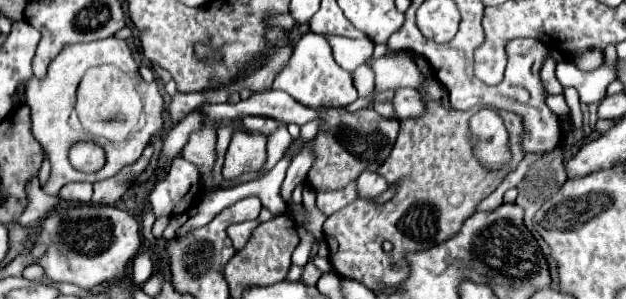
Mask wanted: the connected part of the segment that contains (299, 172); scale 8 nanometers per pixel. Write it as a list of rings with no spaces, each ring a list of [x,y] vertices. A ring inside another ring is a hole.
[[[301,151],[299,155],[295,155],[291,165],[287,167],[287,175],[285,175],[285,181],[283,181],[281,191],[279,191],[279,195],[285,203],[289,203],[293,189],[297,187],[297,183],[303,181],[303,177],[307,175],[311,163],[313,163],[313,155],[309,151]]]

